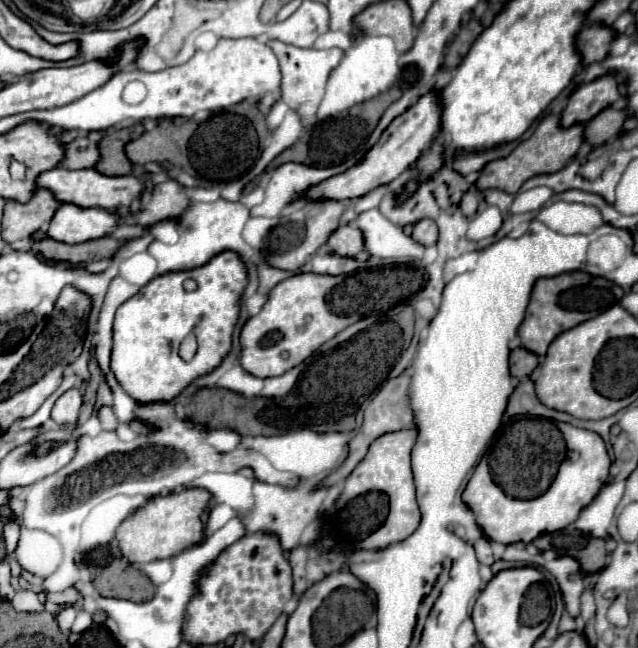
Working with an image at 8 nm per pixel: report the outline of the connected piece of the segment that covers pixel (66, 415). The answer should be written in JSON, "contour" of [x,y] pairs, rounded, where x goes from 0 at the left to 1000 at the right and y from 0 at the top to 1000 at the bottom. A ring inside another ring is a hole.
{"contour":[[[114,597],[89,616],[89,622],[83,625],[83,634],[80,634],[80,647],[89,656],[118,656],[124,628],[127,628],[127,603],[121,597]]]}

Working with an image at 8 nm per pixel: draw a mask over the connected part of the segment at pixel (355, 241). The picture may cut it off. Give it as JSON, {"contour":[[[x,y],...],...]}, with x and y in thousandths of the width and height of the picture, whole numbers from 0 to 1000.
{"contour":[[[534,347],[519,360],[513,378],[519,381],[519,387],[525,394],[560,397],[569,387],[566,384],[566,356],[556,347]]]}

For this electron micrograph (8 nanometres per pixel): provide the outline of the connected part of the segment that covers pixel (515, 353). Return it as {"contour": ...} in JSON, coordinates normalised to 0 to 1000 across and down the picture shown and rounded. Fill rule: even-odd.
{"contour":[[[820,535],[804,539],[801,548],[798,548],[798,573],[801,573],[801,579],[810,582],[810,585],[832,579],[842,563],[845,563],[842,548],[839,548],[839,545],[829,545],[829,542],[820,539]]]}

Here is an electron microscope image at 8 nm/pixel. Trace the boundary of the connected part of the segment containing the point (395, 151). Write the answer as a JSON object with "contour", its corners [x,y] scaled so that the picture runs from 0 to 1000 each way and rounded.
{"contour":[[[682,144],[663,147],[654,156],[654,162],[638,168],[603,199],[594,221],[585,230],[578,230],[575,239],[560,255],[553,255],[550,261],[544,261],[534,270],[525,270],[519,276],[509,276],[509,279],[491,285],[487,292],[478,295],[478,304],[491,307],[491,310],[503,310],[503,307],[538,310],[538,307],[550,307],[550,304],[569,304],[572,298],[585,295],[588,289],[607,285],[610,279],[625,273],[635,261],[641,261],[641,255],[647,248],[654,248],[654,242],[679,221],[679,215],[688,208],[688,187],[691,187],[688,150]]]}

